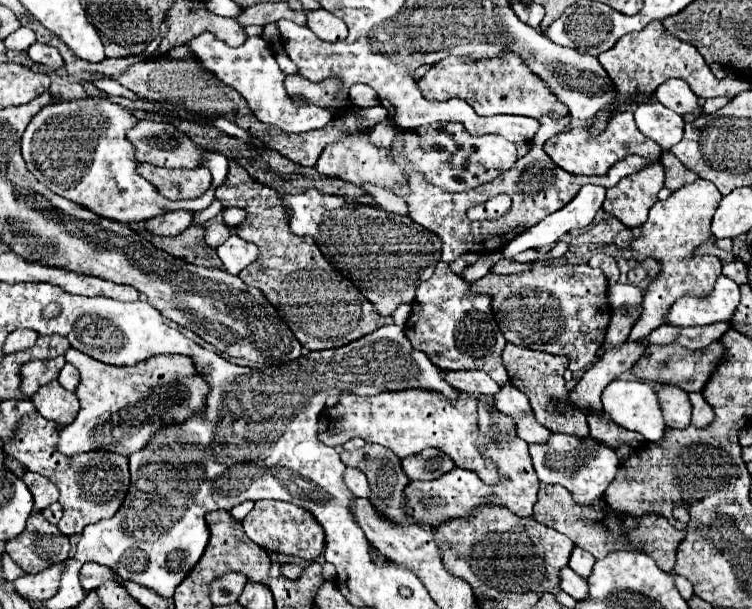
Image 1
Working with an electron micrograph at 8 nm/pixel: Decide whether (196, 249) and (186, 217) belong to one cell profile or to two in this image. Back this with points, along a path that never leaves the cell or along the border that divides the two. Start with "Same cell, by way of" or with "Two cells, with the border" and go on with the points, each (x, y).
Two cells, with the border (149, 236), (174, 236), (180, 234), (181, 232), (184, 232), (189, 226), (192, 225)

